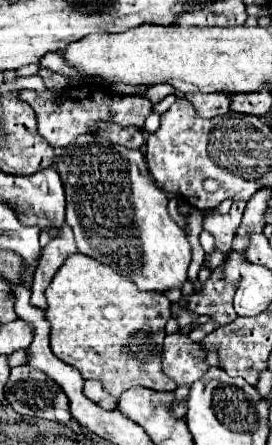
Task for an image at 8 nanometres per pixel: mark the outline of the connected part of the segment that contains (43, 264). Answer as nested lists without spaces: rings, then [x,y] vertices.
[[[68,224],[62,226],[62,230],[58,230],[58,234],[46,244],[46,248],[42,250],[36,274],[34,274],[34,284],[32,284],[32,304],[38,308],[46,308],[46,298],[44,298],[44,290],[50,284],[54,272],[64,264],[64,260],[78,252],[76,244],[74,244],[74,236]]]

